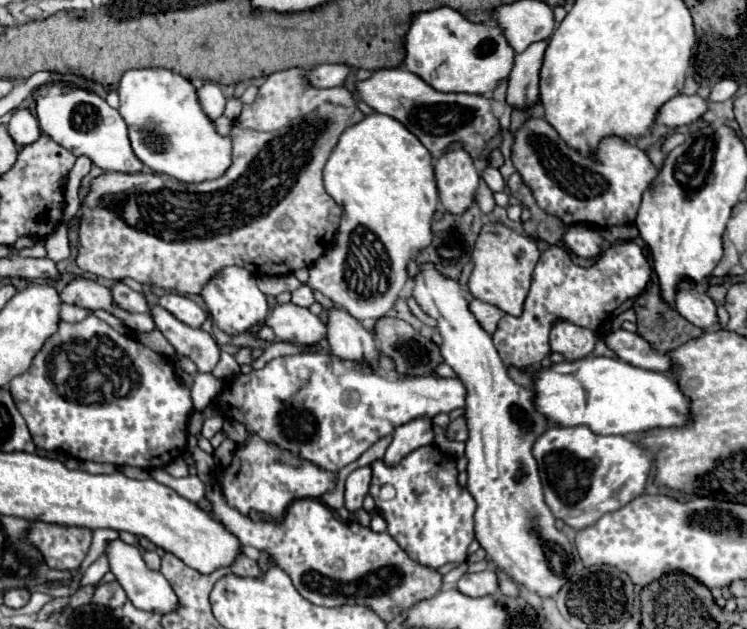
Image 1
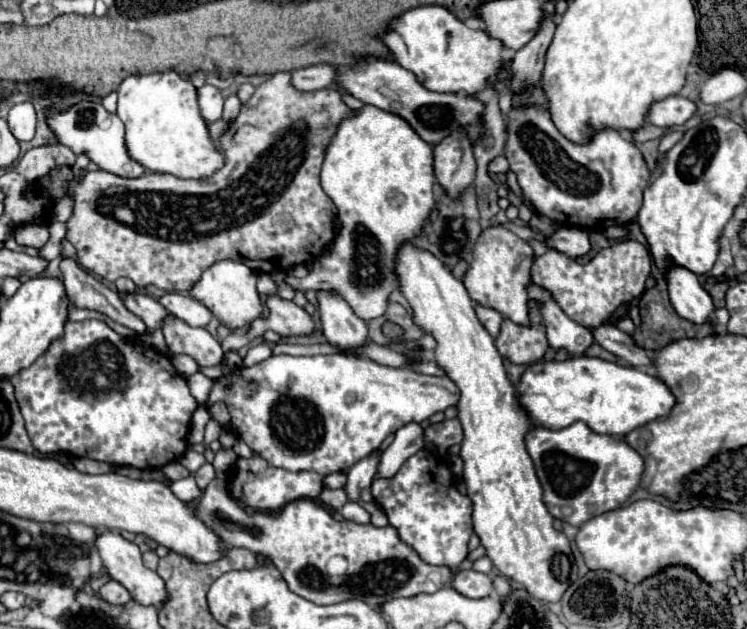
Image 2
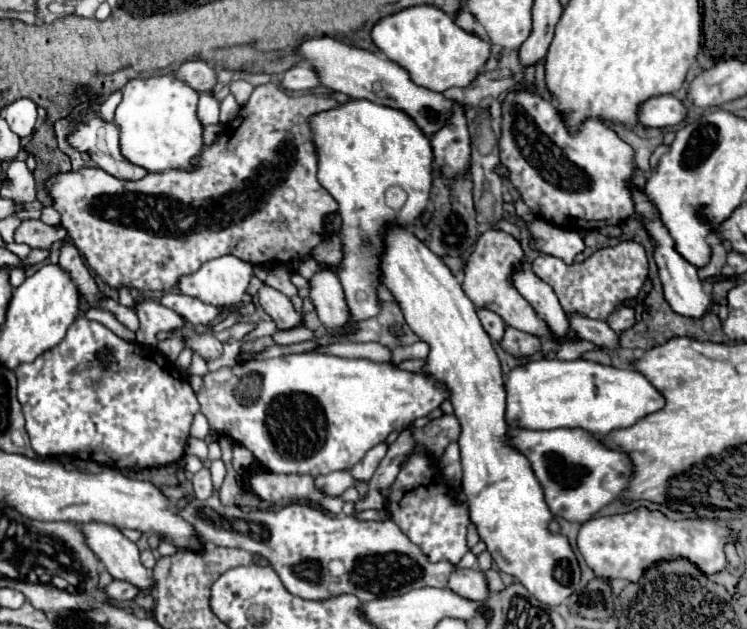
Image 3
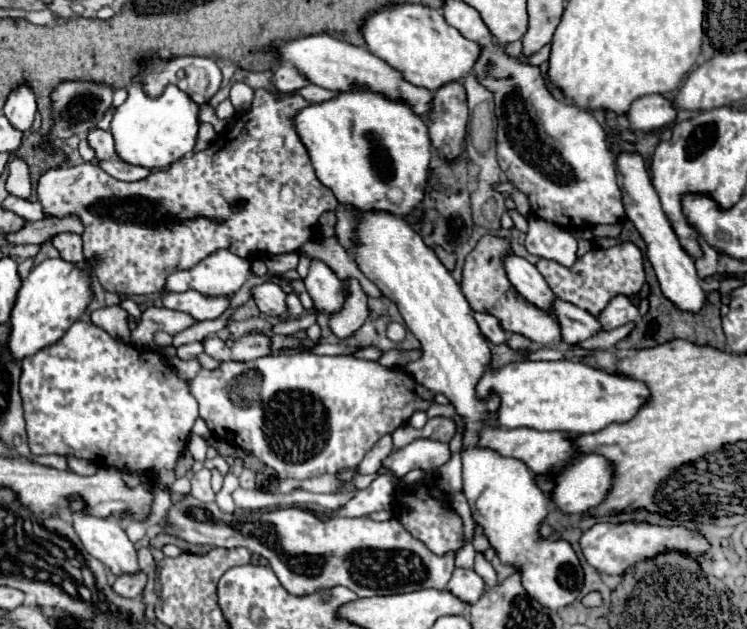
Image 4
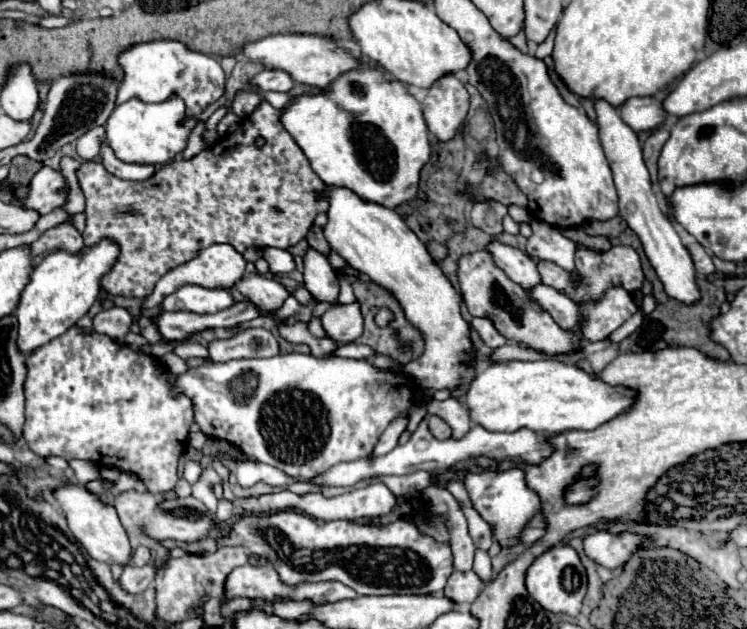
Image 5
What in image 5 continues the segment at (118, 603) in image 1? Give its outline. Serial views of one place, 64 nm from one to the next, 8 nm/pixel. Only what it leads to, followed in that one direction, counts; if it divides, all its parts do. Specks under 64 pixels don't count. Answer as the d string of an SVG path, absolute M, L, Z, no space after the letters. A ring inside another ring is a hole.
M128 564L120 576L120 584L122 588L126 588L132 594L140 594L144 592L148 586L152 586L154 582L154 574L156 574L158 566L156 564L146 564L146 566L134 566Z

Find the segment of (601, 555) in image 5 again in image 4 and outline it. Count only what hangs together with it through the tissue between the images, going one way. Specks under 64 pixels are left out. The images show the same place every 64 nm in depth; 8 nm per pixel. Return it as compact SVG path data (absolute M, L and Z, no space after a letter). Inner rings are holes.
M596 524L580 538L582 554L596 570L606 574L624 574L628 568L636 566L644 558L652 558L658 552L678 550L678 552L692 552L692 554L706 554L708 542L700 534L692 534L686 528L664 528L664 526L648 526L648 524Z

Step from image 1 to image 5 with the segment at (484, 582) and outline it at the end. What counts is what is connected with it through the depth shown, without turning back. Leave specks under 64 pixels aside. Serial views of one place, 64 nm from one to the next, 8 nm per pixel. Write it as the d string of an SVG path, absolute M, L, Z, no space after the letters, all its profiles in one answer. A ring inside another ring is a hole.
M472 570L452 572L444 588L444 596L448 596L454 604L472 604L482 588L484 582Z

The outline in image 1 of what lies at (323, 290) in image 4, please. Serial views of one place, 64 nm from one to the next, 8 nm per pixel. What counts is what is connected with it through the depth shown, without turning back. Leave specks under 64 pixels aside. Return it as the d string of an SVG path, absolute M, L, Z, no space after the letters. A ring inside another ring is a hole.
M340 306L328 308L326 328L328 328L326 340L330 344L332 354L344 360L370 364L374 368L380 366L380 354L372 332L360 320L350 316L344 308Z

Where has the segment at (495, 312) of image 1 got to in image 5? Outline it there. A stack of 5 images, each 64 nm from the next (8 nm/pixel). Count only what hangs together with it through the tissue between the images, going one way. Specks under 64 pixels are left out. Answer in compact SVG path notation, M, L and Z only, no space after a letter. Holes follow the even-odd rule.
M472 318L470 326L478 332L482 342L490 348L500 348L506 344L506 338L492 326L492 322L488 318Z

